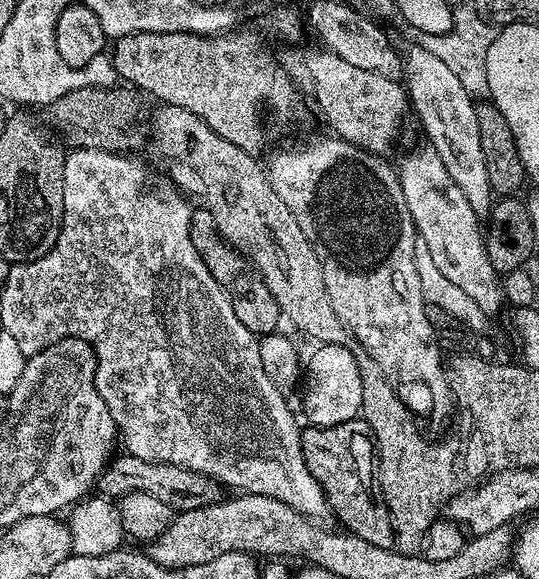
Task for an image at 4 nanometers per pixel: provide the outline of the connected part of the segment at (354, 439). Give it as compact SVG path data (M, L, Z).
M360 416L348 420L346 423L336 424L334 427L318 427L307 425L302 430L302 451L304 460L308 464L308 472L316 476L316 480L326 493L330 501L330 509L334 516L338 516L349 533L360 536L360 540L368 540L368 544L376 544L376 548L385 550L395 549L394 528L390 513L386 507L379 487L376 485L376 447L372 428Z

